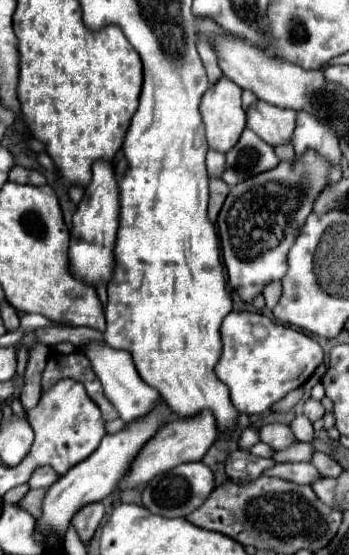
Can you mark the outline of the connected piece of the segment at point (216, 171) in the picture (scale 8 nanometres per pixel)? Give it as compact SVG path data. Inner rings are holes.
M209 149L207 151L207 171L209 171L209 175L221 175L223 165L225 165L225 155L221 151Z

